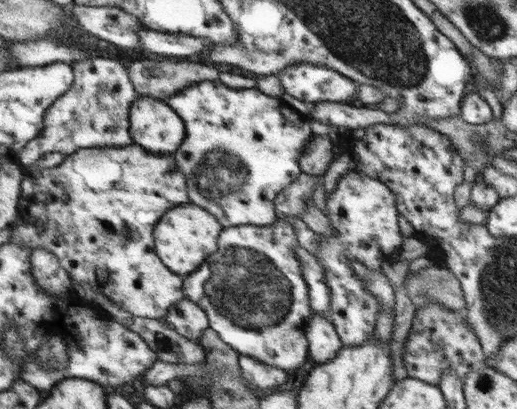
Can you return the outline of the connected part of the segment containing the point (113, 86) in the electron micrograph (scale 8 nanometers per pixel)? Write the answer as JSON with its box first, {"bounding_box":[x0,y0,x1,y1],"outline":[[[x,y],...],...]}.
{"bounding_box":[19,57,139,167],"outline":[[[93,57],[74,63],[73,68],[76,77],[73,86],[48,111],[45,130],[19,154],[22,167],[35,166],[49,153],[60,152],[68,156],[82,148],[128,147],[134,143],[130,115],[139,96],[127,65],[119,59]]]}

